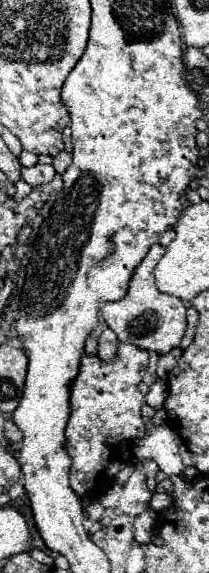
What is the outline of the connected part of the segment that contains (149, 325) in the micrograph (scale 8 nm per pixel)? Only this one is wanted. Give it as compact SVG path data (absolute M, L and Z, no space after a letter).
M152 245L148 255L134 269L124 299L104 303L100 309L102 319L118 335L118 339L122 343L132 343L140 349L156 351L156 353L168 353L174 347L178 347L184 337L184 331L186 331L184 303L176 297L166 297L164 293L160 293L154 285L154 279L152 279L152 271L154 271L158 259L164 255L164 251L166 249L160 245Z

